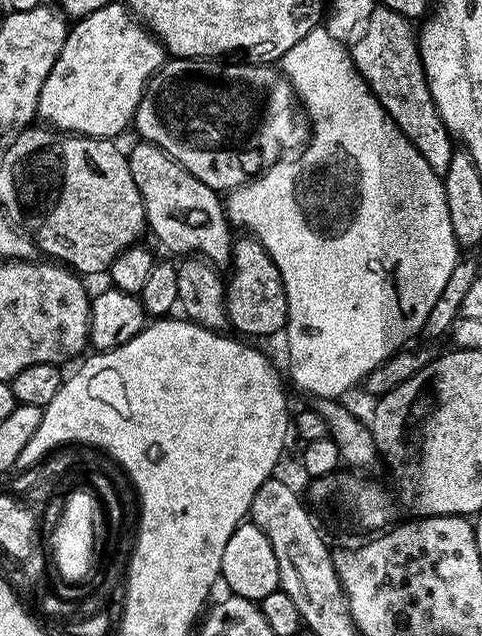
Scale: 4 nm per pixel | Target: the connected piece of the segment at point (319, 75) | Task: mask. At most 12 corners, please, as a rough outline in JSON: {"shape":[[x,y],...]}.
{"shape":[[350,49],[285,52],[309,123],[230,191],[339,400],[460,260],[442,177]]}

